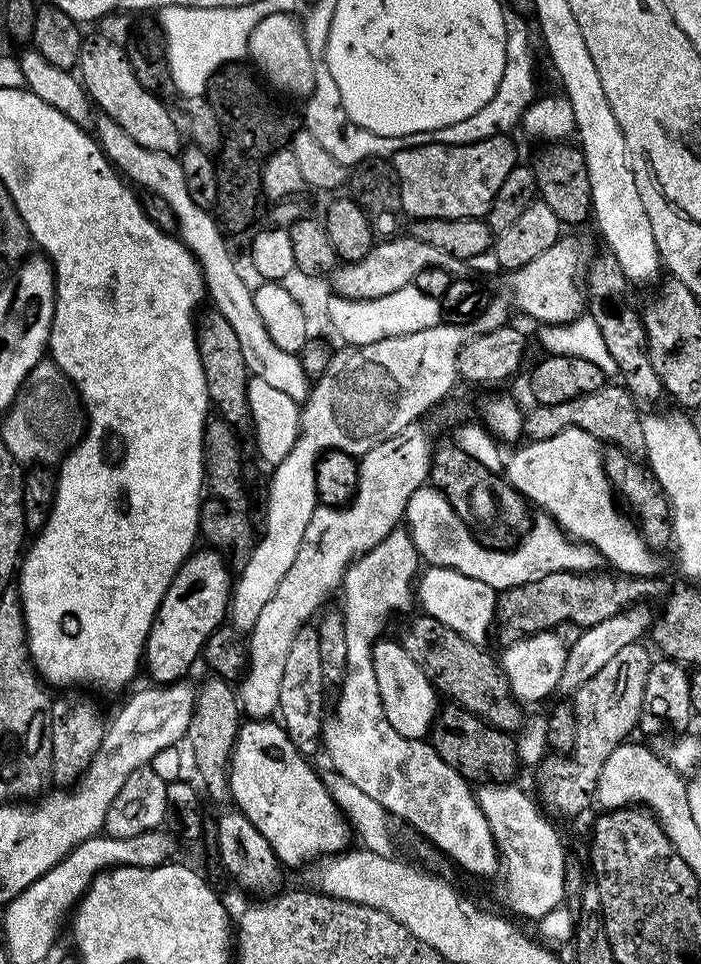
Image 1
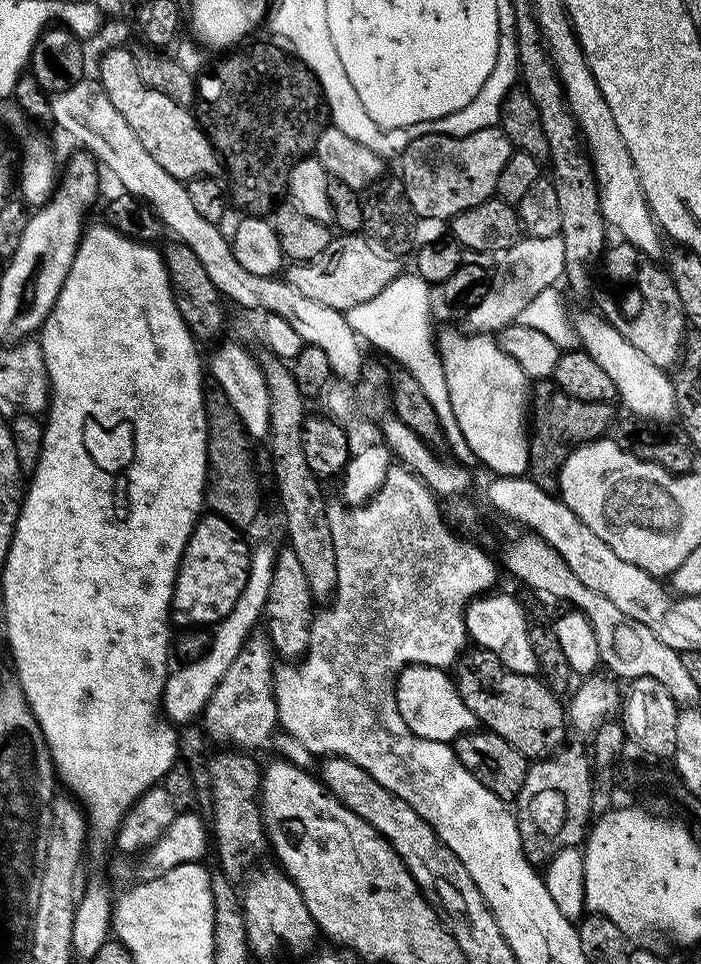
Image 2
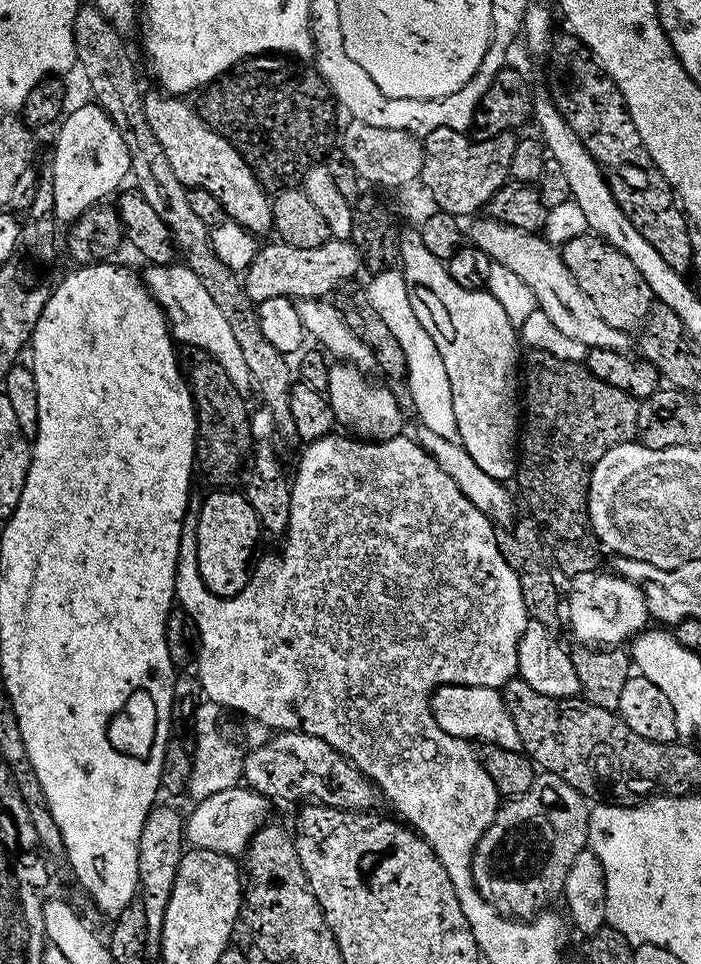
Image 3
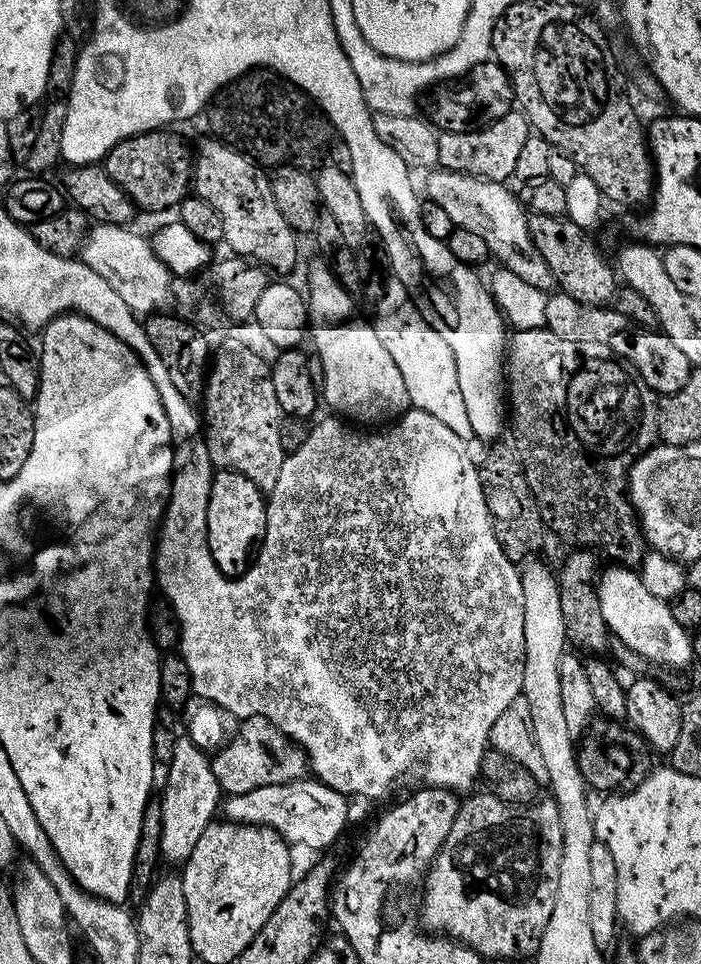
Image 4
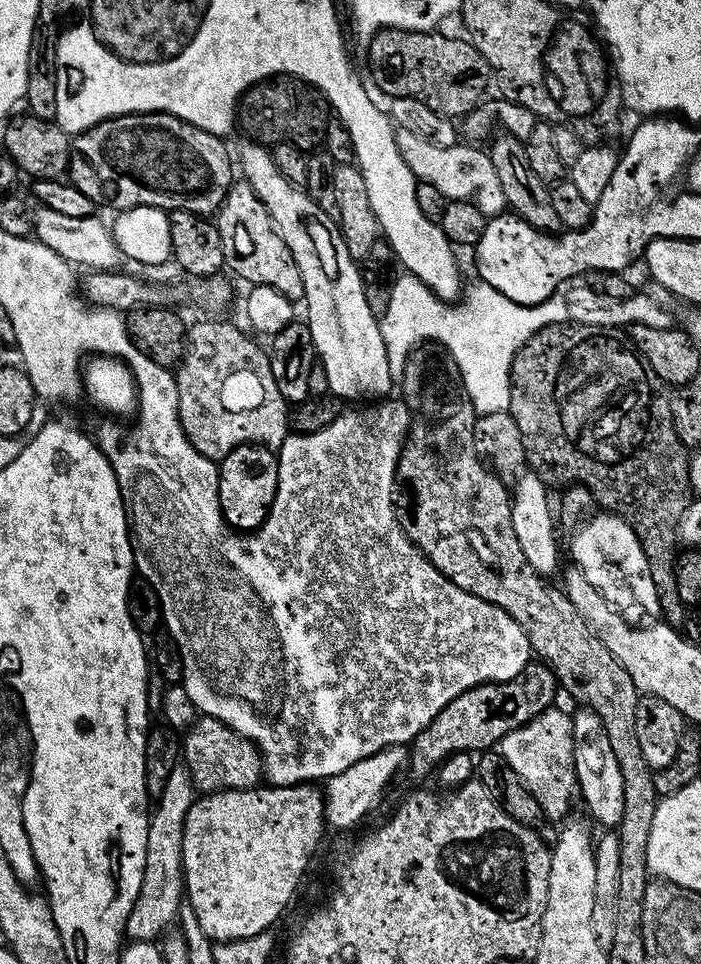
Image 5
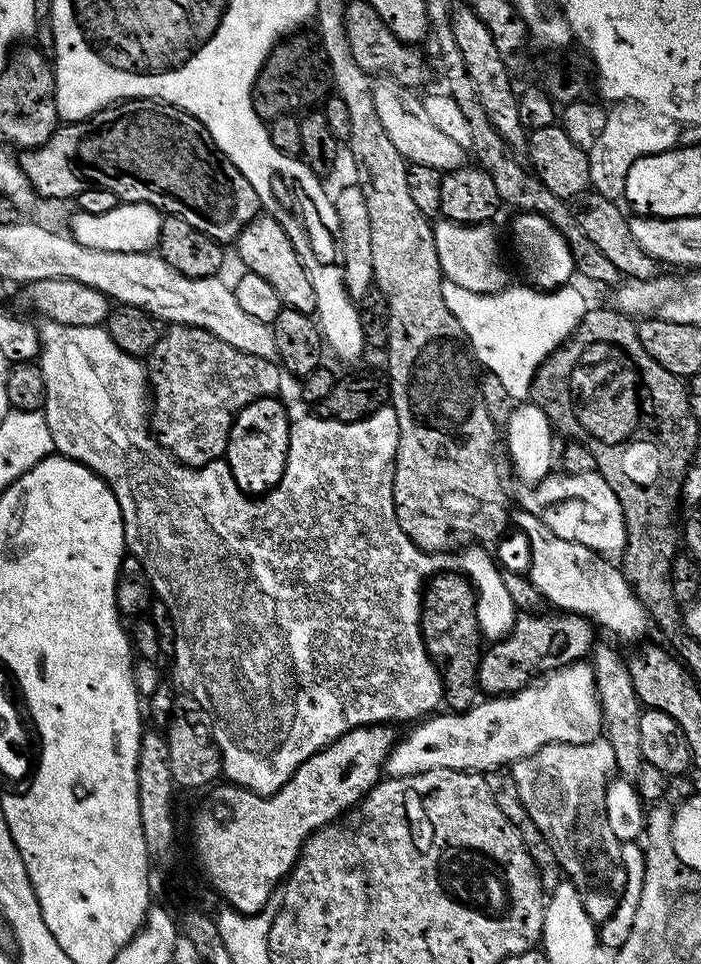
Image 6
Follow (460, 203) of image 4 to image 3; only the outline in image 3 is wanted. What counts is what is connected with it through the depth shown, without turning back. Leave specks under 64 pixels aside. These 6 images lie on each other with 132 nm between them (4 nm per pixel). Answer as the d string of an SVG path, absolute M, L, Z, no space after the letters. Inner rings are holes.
M487 218L488 220L473 219L472 225L467 225L468 236L475 247L480 248L491 260L512 270L529 287L534 294L538 308L545 312L546 317L568 338L582 342L589 348L609 348L612 352L623 353L628 344L627 331L610 326L598 318L590 298L582 294L578 282L566 270L560 257L560 248L548 243L543 235L527 232L504 223L503 220ZM476 220L476 221L475 221Z

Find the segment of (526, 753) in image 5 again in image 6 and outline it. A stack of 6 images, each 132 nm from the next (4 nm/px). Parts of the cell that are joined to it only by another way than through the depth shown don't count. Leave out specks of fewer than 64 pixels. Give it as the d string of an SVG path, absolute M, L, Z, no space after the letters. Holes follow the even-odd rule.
M597 738L585 744L547 744L532 756L527 756L511 765L510 771L514 782L518 782L518 795L522 797L522 806L526 806L534 826L552 841L560 871L580 891L586 914L594 922L603 922L611 918L624 890L626 874L620 865L621 842L610 830L607 821L606 796L609 781L616 772L614 746L606 738Z

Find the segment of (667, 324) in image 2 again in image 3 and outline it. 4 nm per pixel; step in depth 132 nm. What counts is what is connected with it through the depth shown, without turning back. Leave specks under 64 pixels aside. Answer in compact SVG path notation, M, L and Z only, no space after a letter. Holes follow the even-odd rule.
M585 234L567 240L560 248L560 257L574 282L578 282L582 294L590 298L602 322L621 330L639 329L654 303L654 297L650 286L646 286L638 274L638 266L634 266L622 250L610 246L598 235Z

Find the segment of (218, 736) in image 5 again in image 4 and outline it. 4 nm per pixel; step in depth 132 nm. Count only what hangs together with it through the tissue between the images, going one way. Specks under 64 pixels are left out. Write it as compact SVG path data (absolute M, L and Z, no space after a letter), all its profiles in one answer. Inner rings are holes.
M249 716L241 724L244 725L240 733L232 741L228 740L216 748L211 757L214 778L218 778L221 793L228 796L246 794L250 790L258 790L258 786L274 786L305 779L309 771L308 757L292 739L261 716Z

